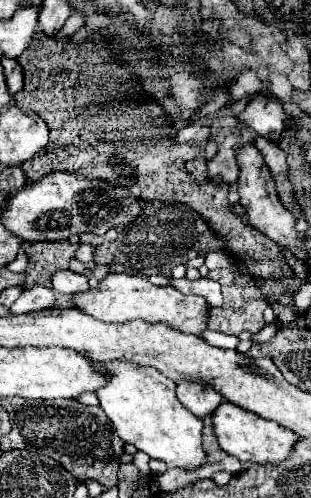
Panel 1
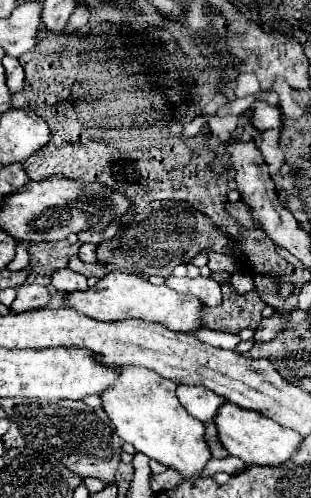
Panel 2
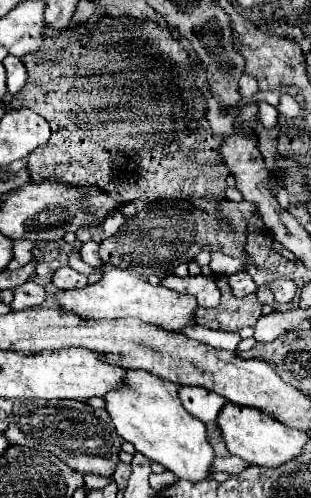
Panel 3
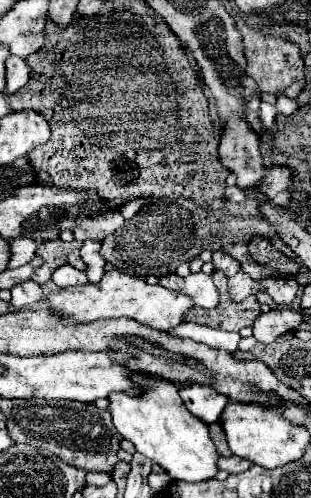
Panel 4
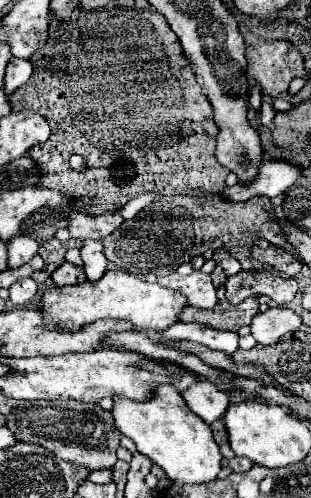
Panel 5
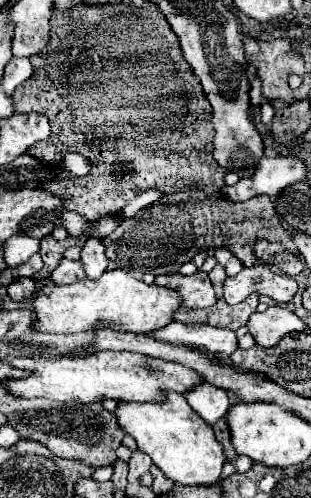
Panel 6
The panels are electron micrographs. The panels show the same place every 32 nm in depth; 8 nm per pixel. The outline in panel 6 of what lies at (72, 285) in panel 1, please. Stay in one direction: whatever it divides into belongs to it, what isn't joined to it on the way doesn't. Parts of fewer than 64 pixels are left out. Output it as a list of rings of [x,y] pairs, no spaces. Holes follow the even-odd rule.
[[[62,260],[60,266],[52,272],[52,282],[54,284],[74,284],[78,280],[84,280],[86,274],[82,270],[82,264],[80,262],[72,262],[72,260]]]

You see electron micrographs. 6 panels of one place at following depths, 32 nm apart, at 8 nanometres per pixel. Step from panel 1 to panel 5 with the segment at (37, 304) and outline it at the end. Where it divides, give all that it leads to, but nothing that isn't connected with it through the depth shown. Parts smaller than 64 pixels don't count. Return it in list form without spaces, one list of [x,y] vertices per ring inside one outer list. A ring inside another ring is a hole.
[[[32,278],[20,280],[10,286],[10,302],[14,306],[28,306],[40,298],[42,298],[42,290],[38,288],[38,284]]]

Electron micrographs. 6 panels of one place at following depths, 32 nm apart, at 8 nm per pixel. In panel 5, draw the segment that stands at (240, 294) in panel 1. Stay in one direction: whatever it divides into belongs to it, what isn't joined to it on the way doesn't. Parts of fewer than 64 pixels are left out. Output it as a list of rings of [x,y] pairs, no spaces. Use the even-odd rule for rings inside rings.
[[[216,268],[212,274],[212,280],[218,288],[218,298],[220,302],[212,308],[212,310],[200,310],[200,308],[186,308],[180,314],[182,322],[198,322],[198,324],[206,324],[218,330],[232,330],[238,332],[242,326],[250,326],[252,318],[258,314],[258,298],[256,296],[248,296],[244,300],[244,304],[230,304],[226,300],[226,274]]]

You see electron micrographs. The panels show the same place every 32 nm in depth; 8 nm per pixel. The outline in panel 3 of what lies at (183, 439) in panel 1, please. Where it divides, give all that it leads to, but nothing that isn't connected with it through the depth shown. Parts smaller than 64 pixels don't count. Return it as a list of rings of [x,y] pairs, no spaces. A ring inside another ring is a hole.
[[[126,370],[122,382],[122,388],[104,396],[106,412],[120,438],[134,444],[136,452],[162,464],[182,480],[196,482],[208,478],[214,450],[206,438],[206,426],[184,410],[176,392],[178,386],[144,370]]]

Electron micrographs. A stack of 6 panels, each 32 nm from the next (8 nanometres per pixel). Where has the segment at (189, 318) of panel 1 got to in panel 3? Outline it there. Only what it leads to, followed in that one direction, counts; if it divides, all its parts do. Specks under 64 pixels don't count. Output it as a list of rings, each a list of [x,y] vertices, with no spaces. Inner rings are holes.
[[[112,268],[104,272],[104,278],[88,288],[64,290],[56,294],[56,302],[64,310],[72,310],[88,320],[114,320],[114,318],[138,318],[142,322],[150,322],[162,326],[164,330],[180,330],[196,324],[192,316],[196,316],[196,298],[188,294],[180,294],[166,286],[152,286],[150,282],[132,276],[124,270]]]

